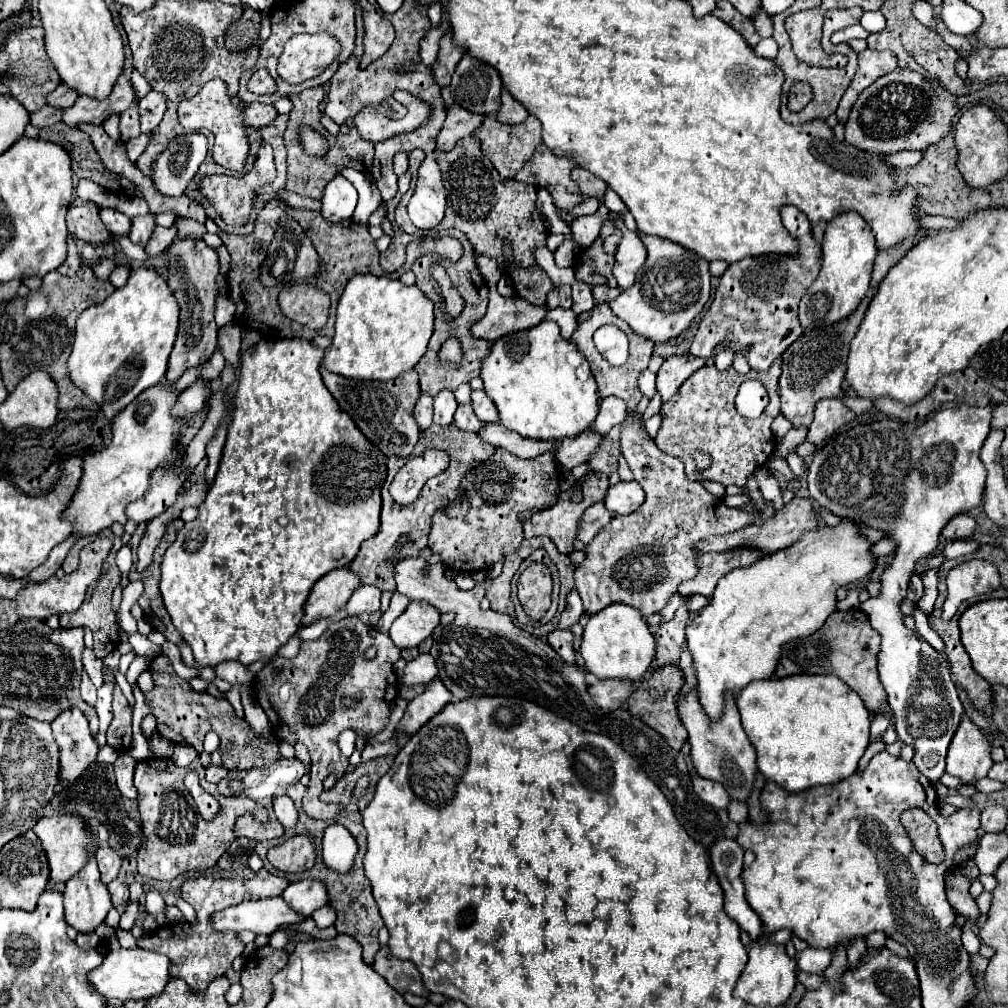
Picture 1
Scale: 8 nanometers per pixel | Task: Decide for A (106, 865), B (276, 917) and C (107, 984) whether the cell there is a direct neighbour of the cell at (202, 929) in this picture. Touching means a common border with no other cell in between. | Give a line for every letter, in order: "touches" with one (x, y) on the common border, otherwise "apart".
A: apart
B: touches (220, 930)
C: touches (159, 952)

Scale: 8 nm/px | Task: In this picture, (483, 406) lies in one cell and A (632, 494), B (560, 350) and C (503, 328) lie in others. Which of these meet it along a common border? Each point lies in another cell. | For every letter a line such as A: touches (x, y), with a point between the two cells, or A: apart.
A: apart
B: touches (493, 402)
C: apart

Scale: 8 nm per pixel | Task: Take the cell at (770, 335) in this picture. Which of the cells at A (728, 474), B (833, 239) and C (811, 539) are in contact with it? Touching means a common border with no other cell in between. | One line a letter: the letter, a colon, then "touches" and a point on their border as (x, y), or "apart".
A: touches (768, 368)
B: touches (801, 299)
C: apart

